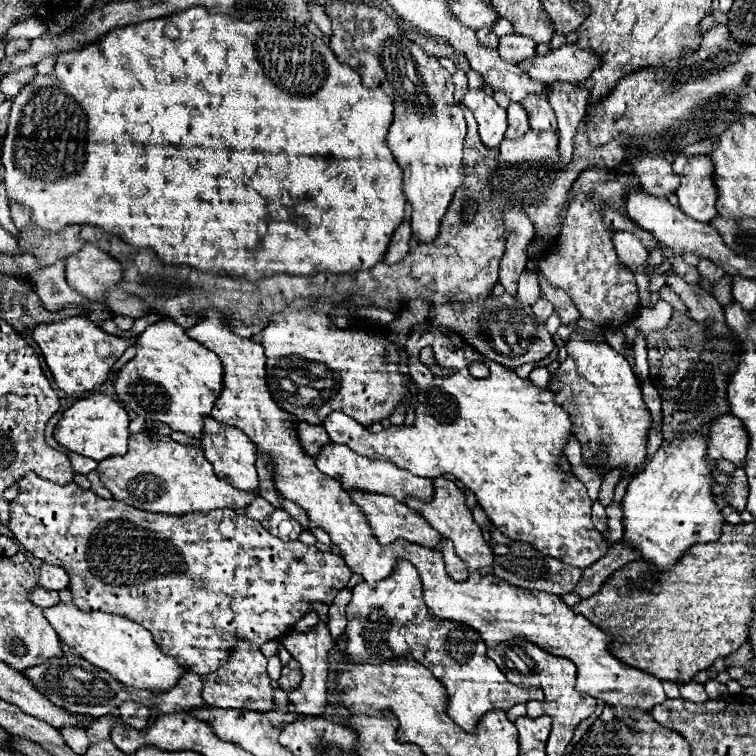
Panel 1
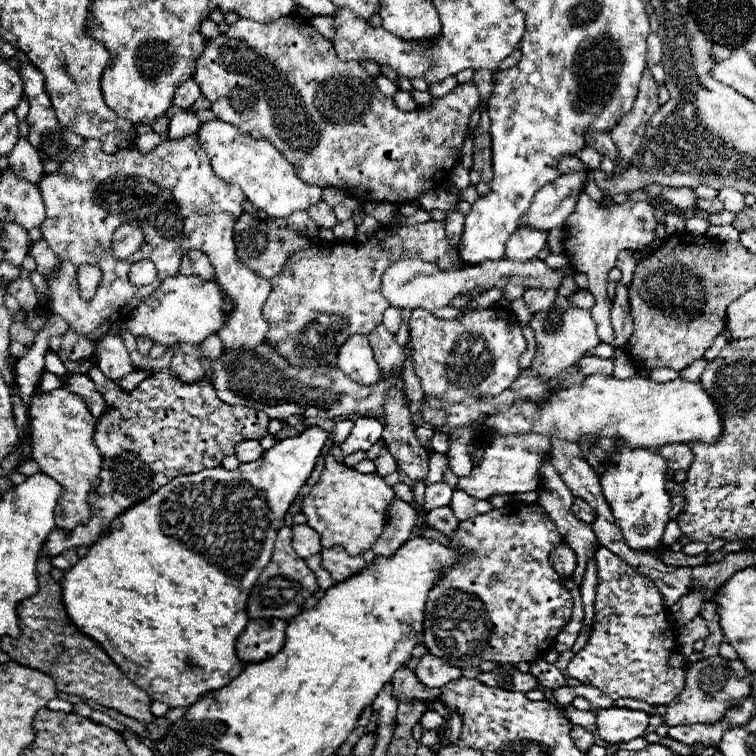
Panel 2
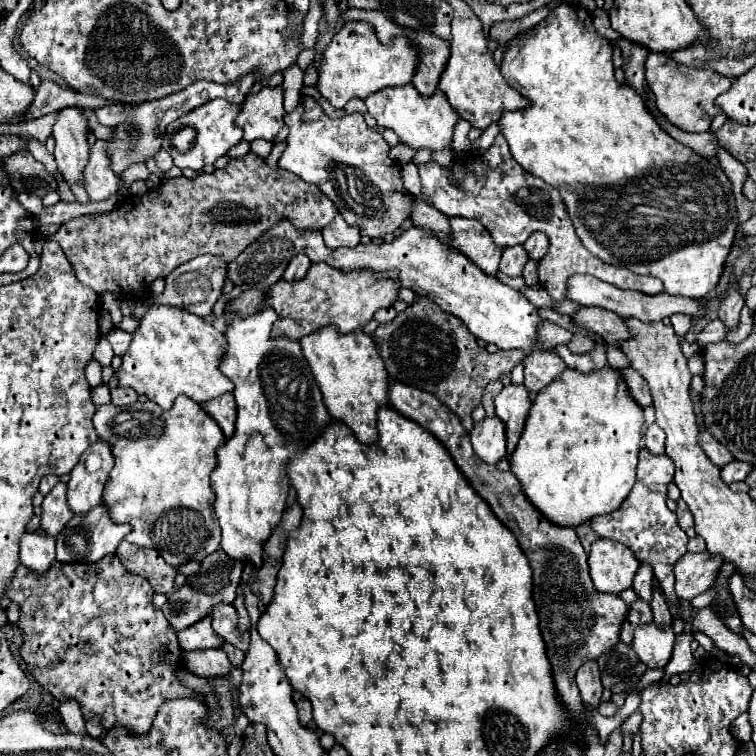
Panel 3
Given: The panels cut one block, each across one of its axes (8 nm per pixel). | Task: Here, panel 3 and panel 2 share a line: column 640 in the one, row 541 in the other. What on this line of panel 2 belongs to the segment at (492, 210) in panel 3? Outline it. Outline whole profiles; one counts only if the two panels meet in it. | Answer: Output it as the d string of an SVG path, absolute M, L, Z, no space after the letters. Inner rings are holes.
M288 526L280 528L270 564L260 574L248 598L248 616L250 618L284 618L290 620L302 612L302 602L314 596L320 590L314 572L292 548L292 530Z

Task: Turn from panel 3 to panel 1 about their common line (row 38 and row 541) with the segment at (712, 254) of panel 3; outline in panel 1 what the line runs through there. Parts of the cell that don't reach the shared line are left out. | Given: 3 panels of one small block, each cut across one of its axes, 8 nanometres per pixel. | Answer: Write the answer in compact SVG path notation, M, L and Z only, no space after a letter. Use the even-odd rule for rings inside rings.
M431 322L412 326L404 347L410 354L412 382L418 386L414 426L390 426L378 434L370 434L368 428L354 422L350 416L332 412L324 420L324 428L332 442L346 444L356 454L368 456L372 460L388 460L398 468L408 468L408 472L416 476L436 478L440 474L452 474L476 494L478 504L488 514L492 524L510 540L530 544L538 552L544 552L544 556L556 556L556 560L564 560L564 564L572 564L582 570L600 560L608 552L608 544L604 536L592 526L592 502L586 494L586 488L574 474L560 468L562 450L572 434L572 424L568 414L552 400L552 392L546 388L536 388L530 380L518 378L512 370L506 370L502 364L484 358L472 346L464 344L460 334L434 326ZM426 346L432 346L436 362L440 368L450 370L450 376L436 376L420 362L420 350ZM472 362L484 362L490 366L490 376L472 378L468 372Z

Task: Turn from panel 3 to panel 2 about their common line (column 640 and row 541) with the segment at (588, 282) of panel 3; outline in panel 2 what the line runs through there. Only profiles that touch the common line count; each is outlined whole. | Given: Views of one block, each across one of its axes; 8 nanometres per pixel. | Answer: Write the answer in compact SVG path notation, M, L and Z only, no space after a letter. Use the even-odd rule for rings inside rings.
M298 524L292 526L292 544L296 548L296 554L300 558L308 558L312 554L320 554L322 552L322 544L320 544L320 534L314 532L310 526L306 524Z

